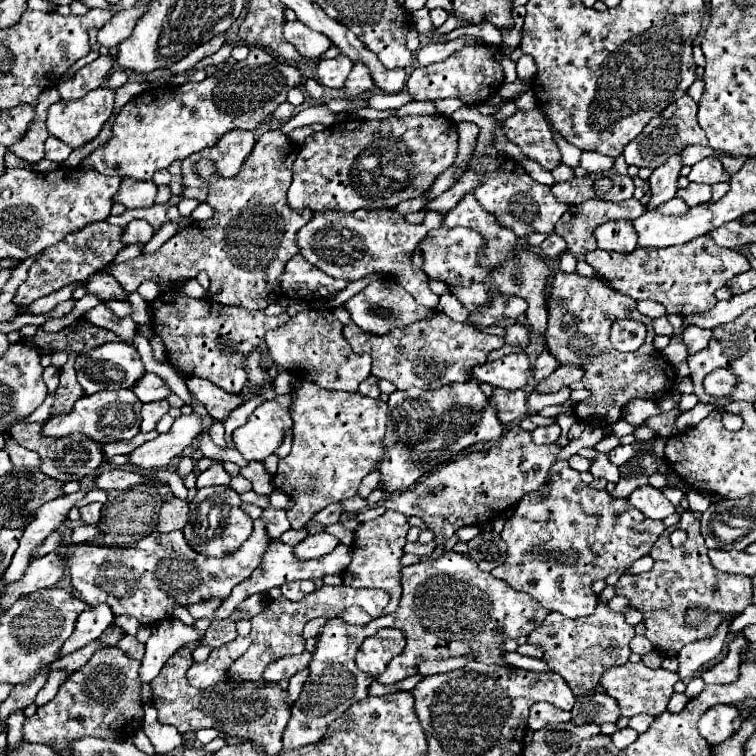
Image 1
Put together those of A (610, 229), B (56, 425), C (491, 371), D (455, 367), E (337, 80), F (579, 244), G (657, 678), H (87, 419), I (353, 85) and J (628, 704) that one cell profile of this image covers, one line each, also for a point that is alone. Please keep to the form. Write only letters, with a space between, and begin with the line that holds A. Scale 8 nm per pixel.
A
B H
C
D
E
F
G J
I

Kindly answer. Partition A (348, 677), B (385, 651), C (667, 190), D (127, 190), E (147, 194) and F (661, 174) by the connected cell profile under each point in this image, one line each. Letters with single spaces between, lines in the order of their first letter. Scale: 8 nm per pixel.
A
B
C F
D E

